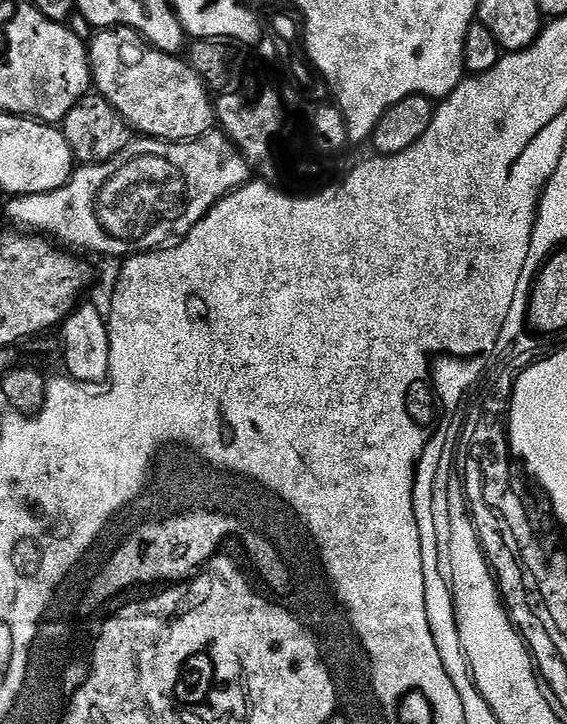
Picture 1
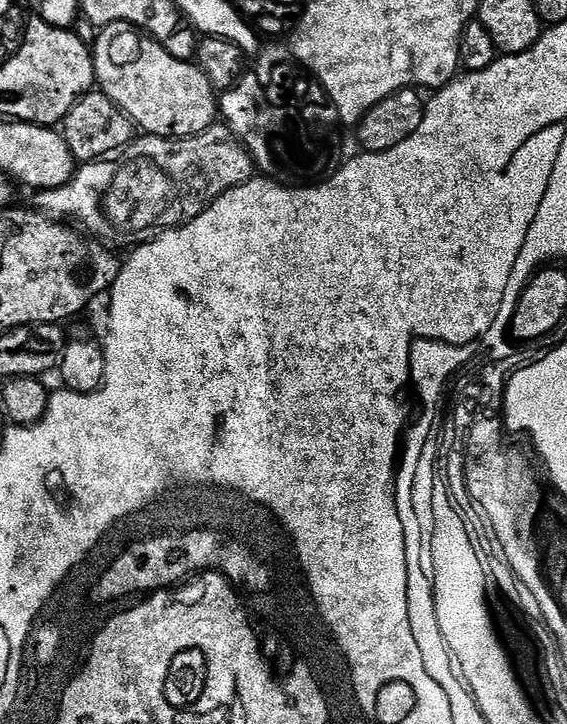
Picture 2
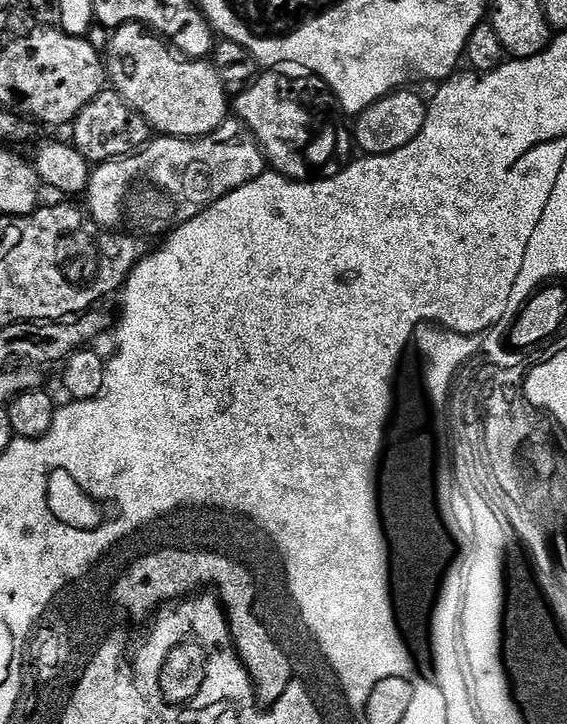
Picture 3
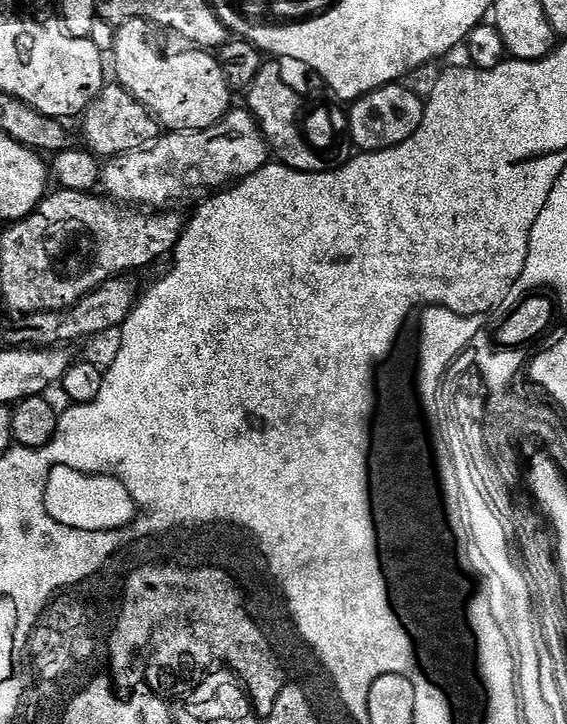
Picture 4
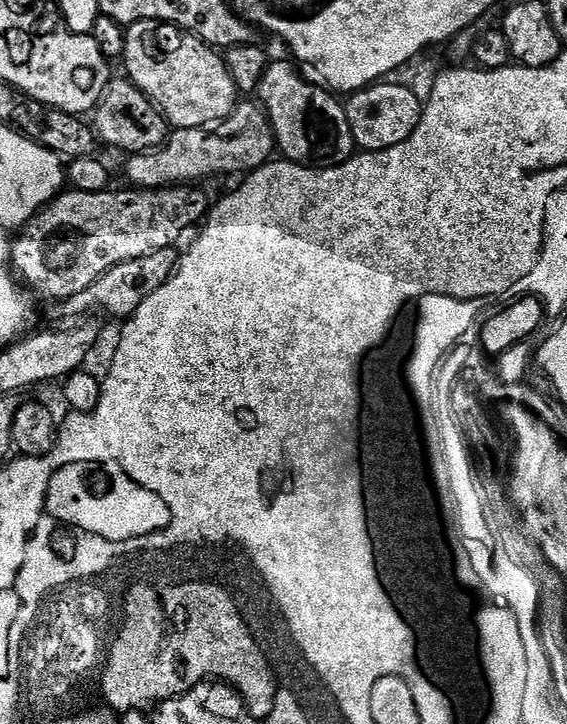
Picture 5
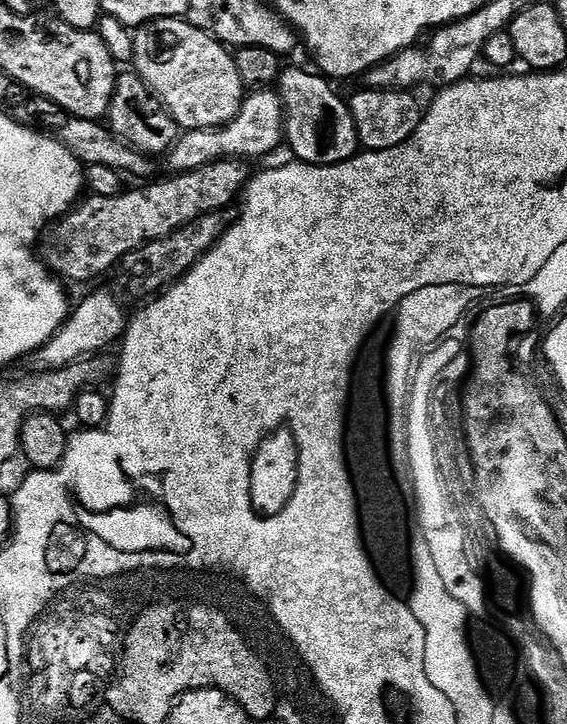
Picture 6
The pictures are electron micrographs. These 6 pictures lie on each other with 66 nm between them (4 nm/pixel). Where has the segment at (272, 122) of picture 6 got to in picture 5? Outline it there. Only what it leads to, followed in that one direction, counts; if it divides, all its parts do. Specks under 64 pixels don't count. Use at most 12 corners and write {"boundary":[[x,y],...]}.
{"boundary":[[259,103],[132,154],[133,189],[192,186],[273,159]]}

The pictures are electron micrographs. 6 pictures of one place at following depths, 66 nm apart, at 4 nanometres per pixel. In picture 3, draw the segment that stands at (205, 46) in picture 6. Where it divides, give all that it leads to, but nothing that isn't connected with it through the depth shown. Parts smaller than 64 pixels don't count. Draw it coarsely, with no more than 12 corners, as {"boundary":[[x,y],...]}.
{"boundary":[[142,24],[111,33],[106,76],[159,135],[229,119],[211,63]]}

